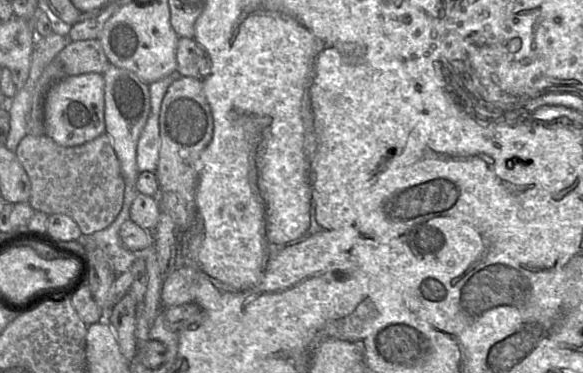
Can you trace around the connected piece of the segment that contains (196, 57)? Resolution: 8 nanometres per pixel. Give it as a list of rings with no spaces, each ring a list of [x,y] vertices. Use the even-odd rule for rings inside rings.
[[[179,38],[176,58],[177,71],[182,76],[202,80],[209,73],[208,56],[193,38]]]

